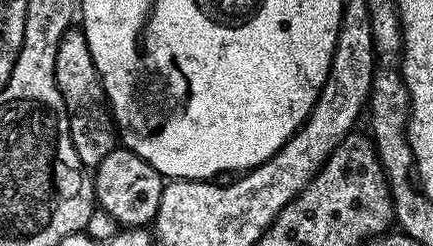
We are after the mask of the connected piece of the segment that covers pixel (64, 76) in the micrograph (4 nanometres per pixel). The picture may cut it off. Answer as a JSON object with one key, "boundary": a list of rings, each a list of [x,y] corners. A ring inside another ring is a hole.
{"boundary":[[[71,28],[59,40],[55,52],[55,80],[63,96],[71,144],[75,144],[75,156],[79,156],[85,167],[95,168],[108,154],[118,149],[119,131],[113,121],[109,97],[105,95],[101,77],[95,68],[84,29]]]}

